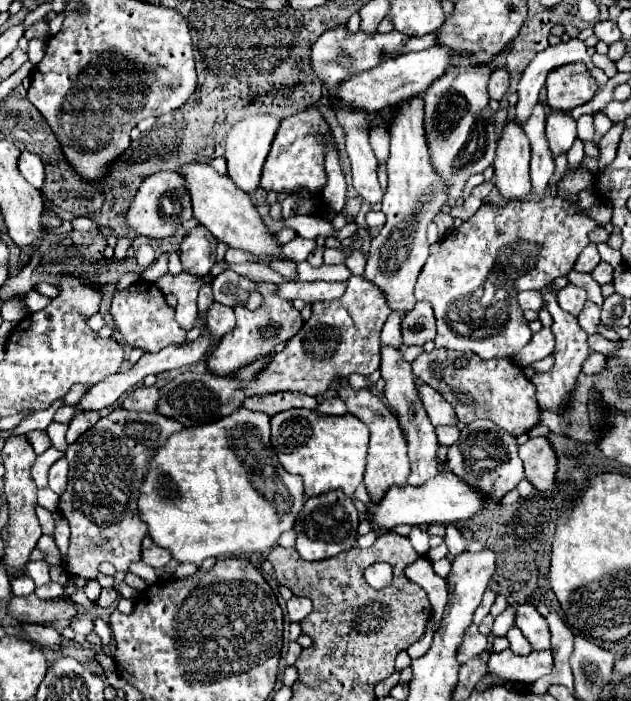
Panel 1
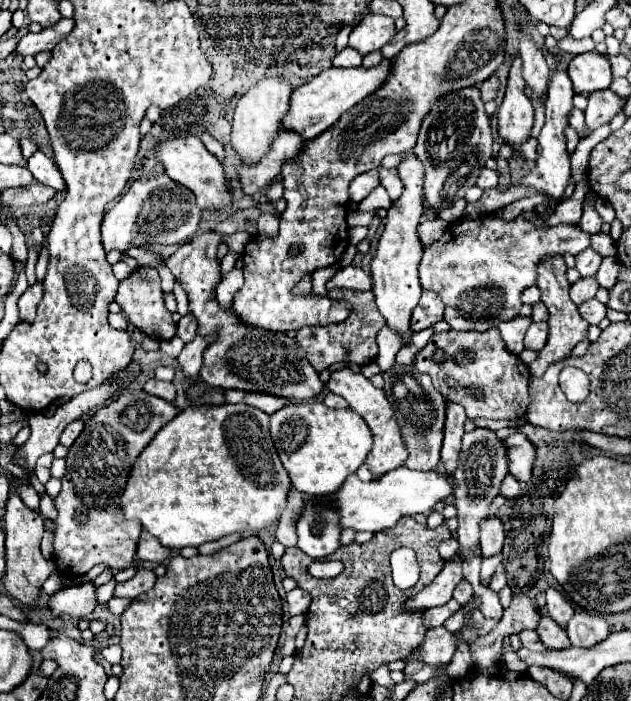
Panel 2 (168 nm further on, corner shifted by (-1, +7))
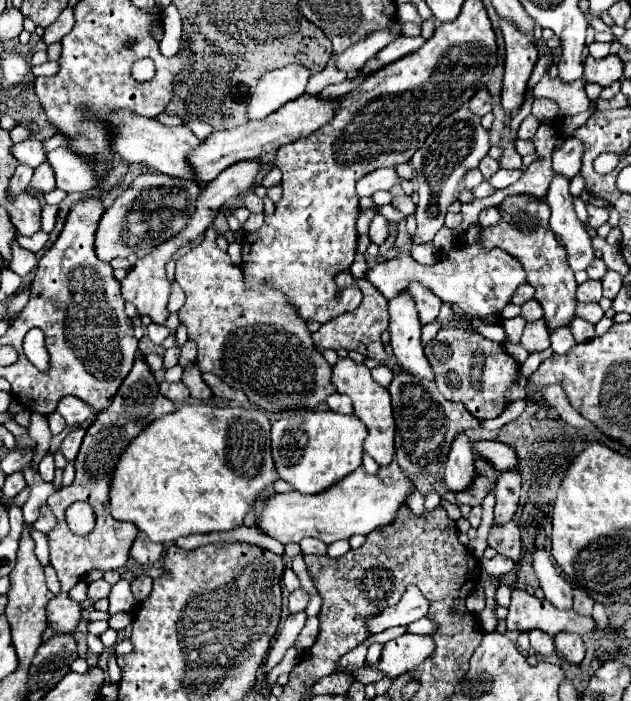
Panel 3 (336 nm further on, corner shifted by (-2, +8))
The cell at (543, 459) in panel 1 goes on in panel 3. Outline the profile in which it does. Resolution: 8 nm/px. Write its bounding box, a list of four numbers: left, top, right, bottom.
[478,440,518,472]

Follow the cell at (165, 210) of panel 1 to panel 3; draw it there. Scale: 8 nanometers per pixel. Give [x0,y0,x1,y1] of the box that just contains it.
[96,174,200,262]

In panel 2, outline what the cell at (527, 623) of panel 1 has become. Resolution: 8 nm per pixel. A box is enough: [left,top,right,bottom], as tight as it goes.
[537,613,571,649]

